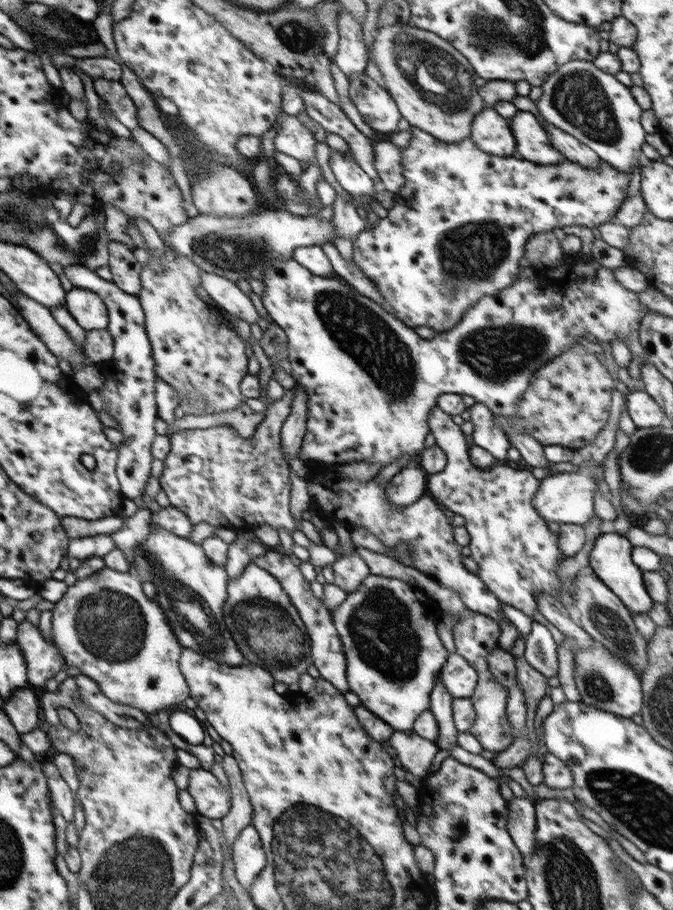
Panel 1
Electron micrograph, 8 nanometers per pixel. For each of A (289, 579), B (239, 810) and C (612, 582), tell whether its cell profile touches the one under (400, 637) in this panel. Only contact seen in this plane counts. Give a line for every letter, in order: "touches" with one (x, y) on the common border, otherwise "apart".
A: touches (343, 652)
B: apart
C: apart

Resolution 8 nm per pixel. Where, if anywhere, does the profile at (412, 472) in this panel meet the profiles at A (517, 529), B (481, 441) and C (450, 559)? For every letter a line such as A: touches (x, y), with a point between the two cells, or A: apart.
A: touches (425, 483)
B: apart
C: touches (399, 506)

